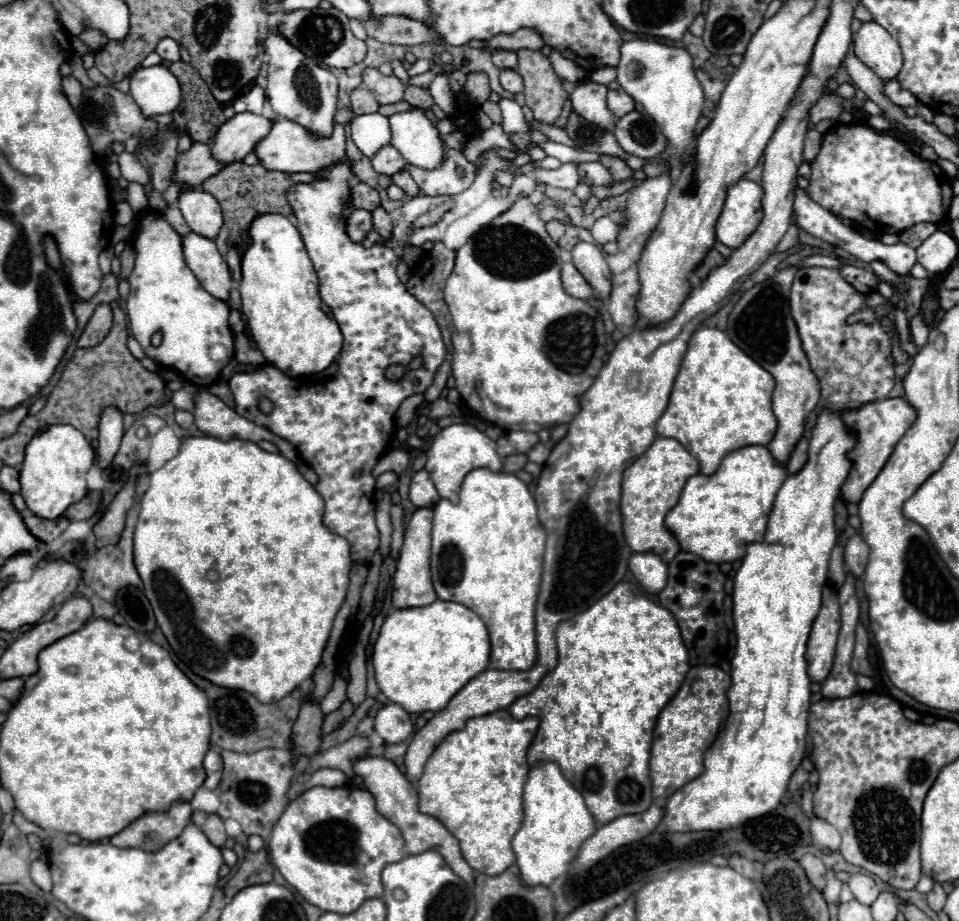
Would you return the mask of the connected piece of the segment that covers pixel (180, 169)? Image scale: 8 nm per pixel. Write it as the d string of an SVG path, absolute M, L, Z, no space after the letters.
M194 141L188 151L178 155L172 181L184 187L198 187L220 169L222 167L218 165L218 161L214 161L210 155L210 145Z

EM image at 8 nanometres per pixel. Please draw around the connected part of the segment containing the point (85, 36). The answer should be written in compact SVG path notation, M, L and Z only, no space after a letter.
M86 29L86 31L82 31L80 39L82 39L92 51L98 51L98 49L102 49L102 47L108 43L108 39L106 39L100 31L96 31L96 29Z

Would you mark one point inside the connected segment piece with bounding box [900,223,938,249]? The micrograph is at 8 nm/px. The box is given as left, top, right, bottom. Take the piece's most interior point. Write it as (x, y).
(915, 235)

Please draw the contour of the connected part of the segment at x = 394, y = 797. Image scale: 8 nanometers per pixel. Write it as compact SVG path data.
M384 757L358 759L354 763L354 773L364 779L364 785L376 797L376 809L402 831L402 837L406 841L406 845L404 845L406 853L416 855L416 853L424 853L428 849L438 849L438 853L444 857L444 861L450 865L450 869L458 877L462 877L470 887L474 887L474 871L462 857L458 839L436 817L430 817L430 815L424 815L418 811L418 793L416 793L414 785L404 777L404 773L400 773L400 769L392 761L388 761Z

